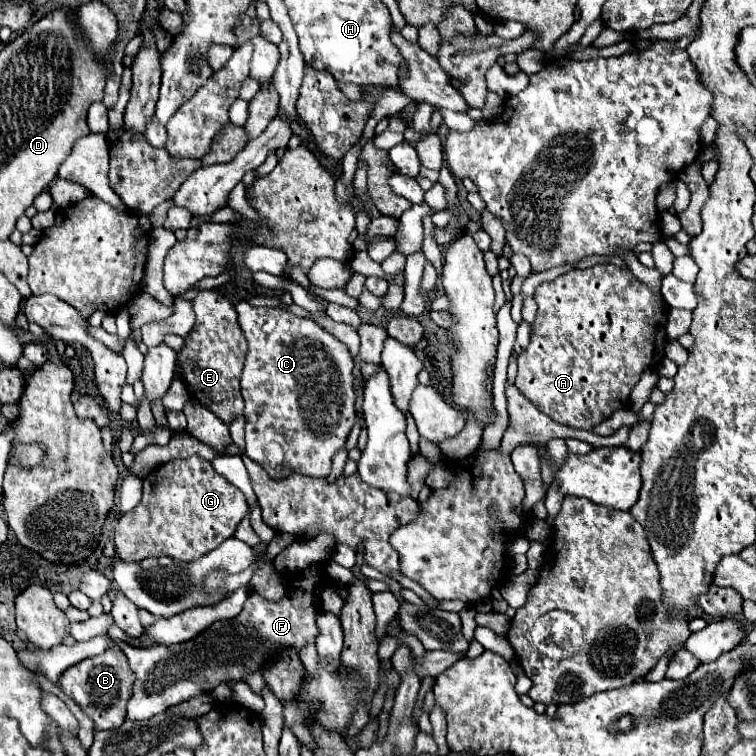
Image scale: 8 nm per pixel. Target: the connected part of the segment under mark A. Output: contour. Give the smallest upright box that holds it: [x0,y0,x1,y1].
[516,264,668,430]

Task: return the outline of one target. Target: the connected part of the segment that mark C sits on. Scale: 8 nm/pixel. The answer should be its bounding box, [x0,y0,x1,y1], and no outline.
[235,300,354,478]

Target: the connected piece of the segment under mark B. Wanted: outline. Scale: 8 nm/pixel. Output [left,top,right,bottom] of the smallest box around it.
[60,648,134,730]

